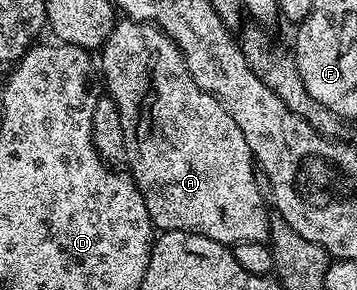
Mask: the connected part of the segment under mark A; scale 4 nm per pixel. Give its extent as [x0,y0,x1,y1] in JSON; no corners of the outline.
[101,18,272,246]

